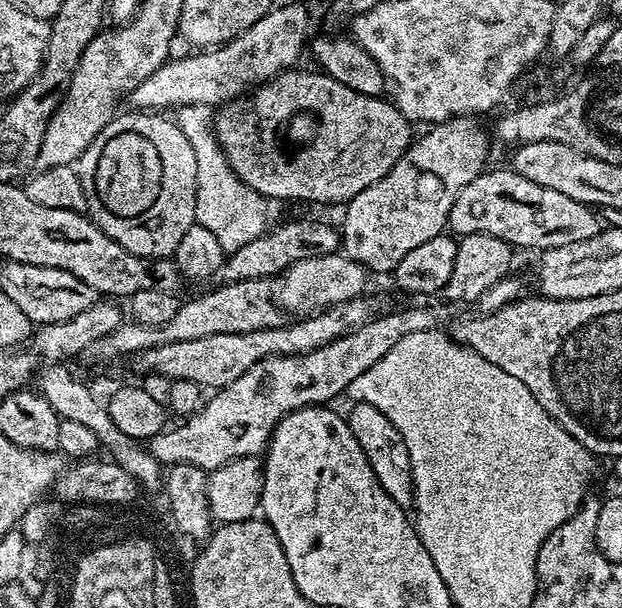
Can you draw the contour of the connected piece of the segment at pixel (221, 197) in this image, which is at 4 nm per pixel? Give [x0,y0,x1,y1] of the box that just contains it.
[173,103,269,253]

